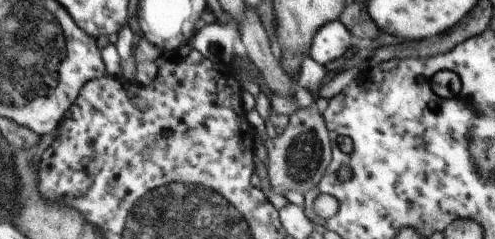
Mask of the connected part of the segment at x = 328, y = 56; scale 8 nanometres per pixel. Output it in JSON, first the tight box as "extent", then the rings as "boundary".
{"extent":[309,21,353,65],"boundary":[[[331,21],[313,36],[309,55],[319,65],[336,62],[344,58],[353,40],[352,33],[341,21]]]}

